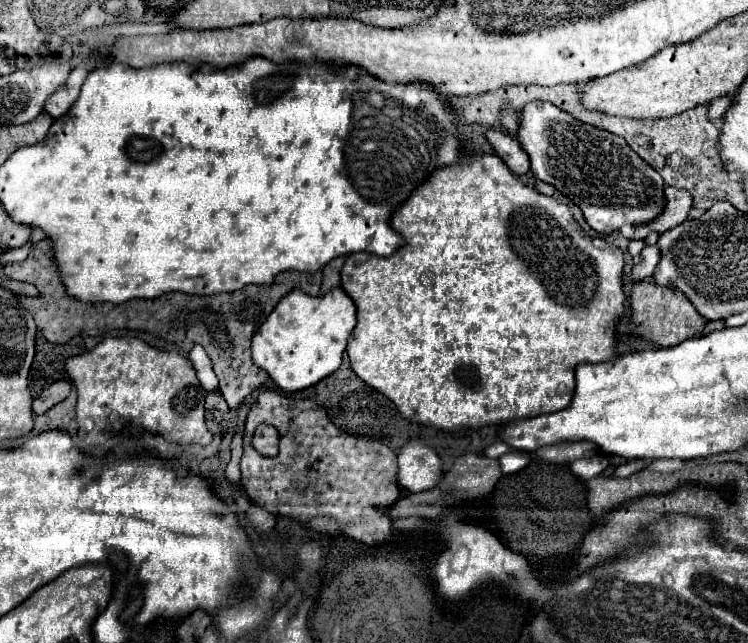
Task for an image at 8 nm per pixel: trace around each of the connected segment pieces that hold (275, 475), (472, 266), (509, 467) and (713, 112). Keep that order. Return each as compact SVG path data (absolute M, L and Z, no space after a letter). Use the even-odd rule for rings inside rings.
M262 391L252 405L246 429L244 429L244 455L240 461L242 485L248 491L248 497L262 509L274 515L288 515L292 519L312 519L312 517L332 517L338 527L342 527L346 537L364 541L364 543L384 543L392 537L392 519L390 509L400 497L398 487L398 465L396 455L388 447L364 447L362 437L352 437L338 429L326 415L326 411L310 399L288 399L278 391ZM260 423L272 423L280 433L280 453L276 459L262 457L252 449L250 439L254 429Z
M468 153L458 165L436 171L436 175L432 175L432 179L428 179L428 183L424 183L424 187L420 187L420 191L416 191L416 195L412 195L412 199L408 199L408 203L404 203L404 207L400 207L392 217L392 227L404 235L406 245L390 257L378 257L367 252L350 254L342 269L342 287L358 309L358 325L348 339L350 367L366 385L388 397L404 419L442 431L460 431L504 425L516 419L532 419L544 413L562 411L574 397L574 371L580 363L604 363L620 357L616 327L626 315L628 305L622 283L624 251L614 245L600 243L596 237L588 237L576 223L568 205L520 183L500 157Z
M506 453L500 457L500 465L502 465L502 473L516 473L522 467L526 467L528 457L524 453Z
M718 97L718 99L710 101L708 103L708 119L718 121L724 115L724 111L728 109L728 105L730 105L730 97Z

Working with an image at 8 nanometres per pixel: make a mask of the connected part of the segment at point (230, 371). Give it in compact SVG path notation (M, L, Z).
M50 239L38 241L22 263L6 265L6 275L10 279L32 283L40 295L36 299L22 297L22 307L32 313L36 319L38 329L50 343L66 343L64 339L72 339L78 333L88 333L100 337L114 329L140 329L158 339L170 341L176 345L184 355L192 349L194 343L200 343L208 357L212 359L216 377L220 381L220 389L230 405L230 409L238 407L246 395L254 389L262 387L268 379L268 373L254 365L250 355L250 341L258 327L264 323L268 313L276 307L276 303L294 287L302 285L306 293L318 295L320 293L320 279L322 269L316 273L298 273L298 271L282 271L276 275L274 283L270 285L246 285L240 291L220 293L220 295L186 295L180 291L166 293L156 299L130 299L120 305L108 303L84 303L66 293L66 287L60 279L60 269L54 259L54 245Z

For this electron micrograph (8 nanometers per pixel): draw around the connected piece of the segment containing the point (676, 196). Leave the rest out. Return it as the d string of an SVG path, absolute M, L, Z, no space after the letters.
M666 187L666 199L668 199L668 207L664 209L664 215L660 215L660 219L654 219L654 223L636 227L636 233L634 233L636 239L646 239L646 235L652 231L664 233L688 219L692 211L692 195L686 189Z

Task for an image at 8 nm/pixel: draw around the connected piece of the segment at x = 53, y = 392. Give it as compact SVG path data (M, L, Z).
M62 379L62 381L54 381L36 401L34 401L34 411L40 415L40 413L46 413L50 407L54 407L56 403L64 401L68 397L68 393L72 391L72 383Z

